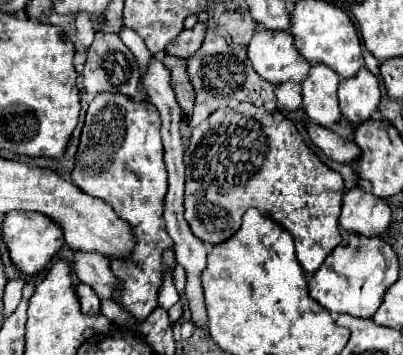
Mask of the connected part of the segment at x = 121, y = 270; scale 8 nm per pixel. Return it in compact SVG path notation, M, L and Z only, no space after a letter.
M96 94L86 112L76 168L72 172L72 180L80 190L110 204L136 234L138 246L132 252L132 262L110 260L110 266L112 272L124 280L122 294L116 302L138 320L148 318L148 314L158 306L156 292L164 272L160 254L164 248L172 246L162 220L168 184L164 148L156 124L160 124L160 114L156 114L156 106L152 106L152 102L124 98L124 94Z

